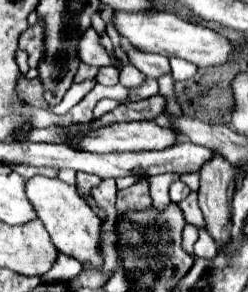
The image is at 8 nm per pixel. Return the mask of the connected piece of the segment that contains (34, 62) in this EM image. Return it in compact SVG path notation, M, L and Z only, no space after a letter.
M36 22L24 34L20 34L20 44L18 46L28 52L30 66L38 66L38 62L44 54L44 24Z

